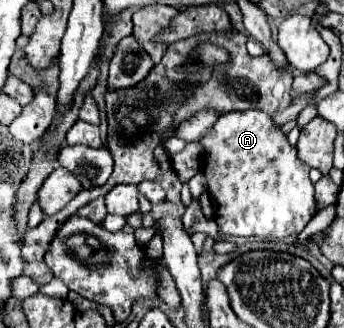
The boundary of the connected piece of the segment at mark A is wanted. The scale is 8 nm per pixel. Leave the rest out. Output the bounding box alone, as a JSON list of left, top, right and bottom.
[201,111,315,239]

